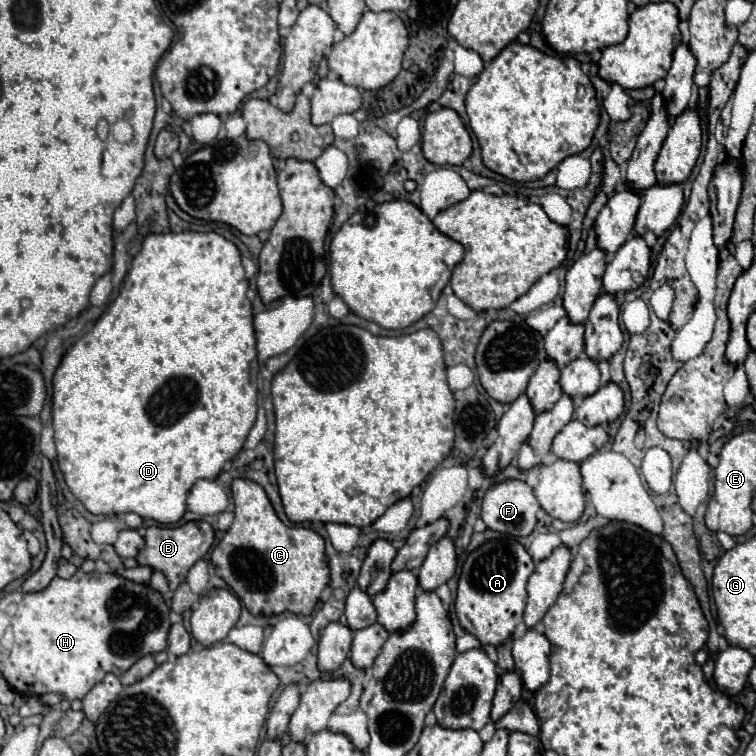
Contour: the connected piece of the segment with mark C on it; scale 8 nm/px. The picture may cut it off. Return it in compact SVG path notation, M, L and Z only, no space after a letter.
M237 478L231 484L231 492L235 522L211 554L217 576L229 584L255 616L273 616L281 612L309 616L319 602L323 588L329 584L325 540L309 527L286 526L257 482Z

